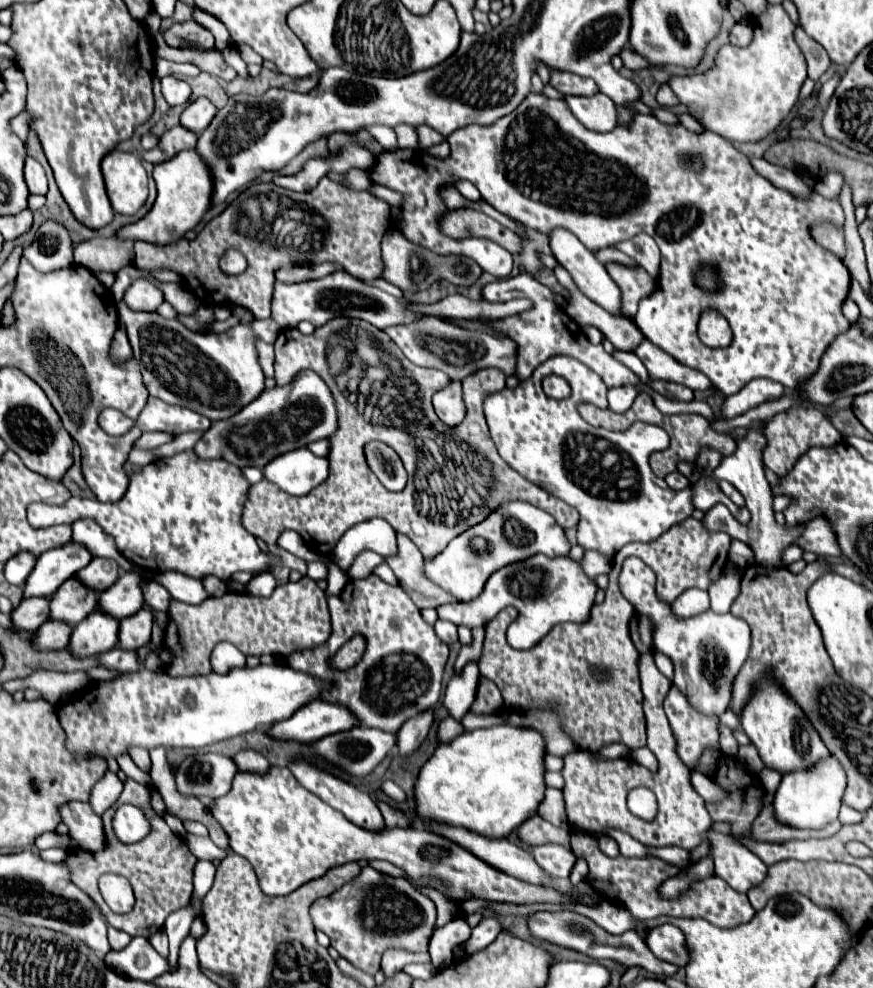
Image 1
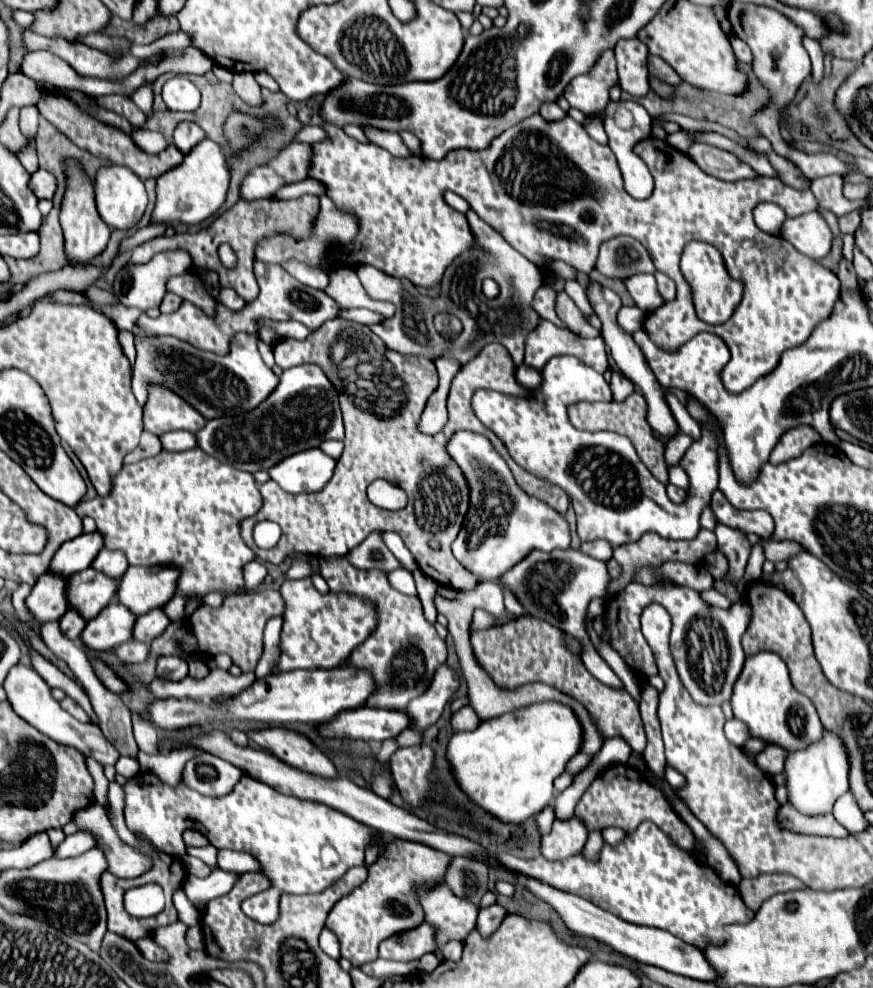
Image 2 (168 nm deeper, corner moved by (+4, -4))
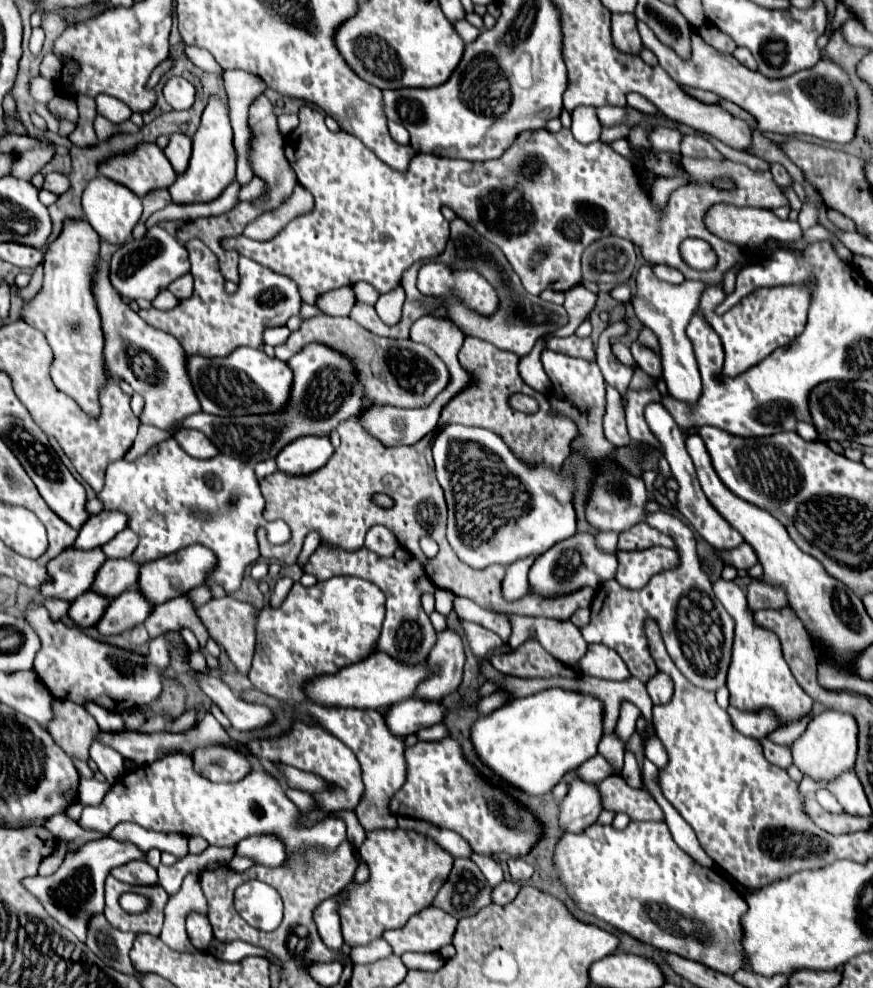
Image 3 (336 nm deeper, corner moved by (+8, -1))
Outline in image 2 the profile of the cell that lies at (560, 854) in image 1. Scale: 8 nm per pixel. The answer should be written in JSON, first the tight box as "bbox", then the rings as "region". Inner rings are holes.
{"bbox":[541,817,587,861],"region":[[[573,817],[571,823],[553,823],[553,831],[541,839],[541,855],[549,861],[563,861],[579,855],[587,841],[585,825]]]}

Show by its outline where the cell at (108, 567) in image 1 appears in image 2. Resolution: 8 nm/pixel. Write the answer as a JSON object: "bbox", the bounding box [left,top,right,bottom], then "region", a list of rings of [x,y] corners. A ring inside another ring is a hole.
{"bbox":[91,549,129,579],"region":[[[101,549],[99,555],[95,557],[95,561],[91,563],[91,567],[93,567],[95,571],[101,571],[103,575],[107,575],[107,577],[111,577],[111,579],[117,579],[117,577],[121,577],[121,575],[127,571],[129,563],[127,563],[125,555],[119,555],[119,553],[115,553],[115,551]]]}

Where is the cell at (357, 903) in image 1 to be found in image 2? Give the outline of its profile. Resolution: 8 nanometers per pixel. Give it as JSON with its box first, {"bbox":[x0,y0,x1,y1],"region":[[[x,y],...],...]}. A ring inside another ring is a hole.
{"bbox":[325,839,449,967],"region":[[[393,839],[369,867],[367,881],[339,899],[327,915],[325,927],[337,935],[341,957],[351,961],[353,967],[361,967],[377,959],[377,947],[383,939],[419,927],[423,923],[423,909],[419,907],[419,899],[415,899],[413,885],[427,883],[427,879],[443,879],[449,861],[449,855],[427,845]]]}

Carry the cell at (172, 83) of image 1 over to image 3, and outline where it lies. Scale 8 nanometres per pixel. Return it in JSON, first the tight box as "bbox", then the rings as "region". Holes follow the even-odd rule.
{"bbox":[163,78,195,110],"region":[[[169,78],[163,88],[163,96],[175,110],[187,110],[193,106],[195,88],[191,88],[191,82],[183,78]]]}

